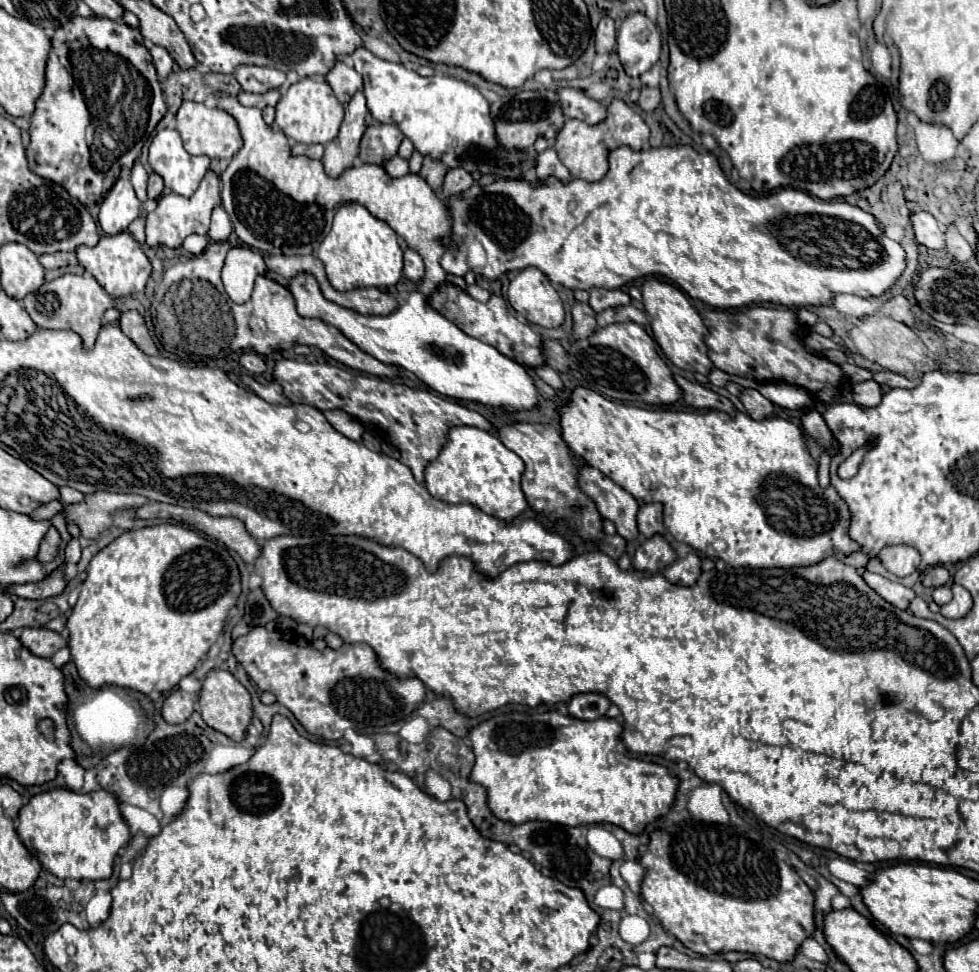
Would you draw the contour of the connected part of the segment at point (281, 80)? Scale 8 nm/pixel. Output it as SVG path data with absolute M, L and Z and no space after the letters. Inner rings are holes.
M239 66L233 76L241 84L241 90L253 94L265 94L269 90L279 90L285 84L285 72L267 66Z

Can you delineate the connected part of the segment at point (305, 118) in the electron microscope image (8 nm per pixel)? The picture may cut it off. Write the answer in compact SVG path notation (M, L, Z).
M303 78L289 86L283 98L277 104L275 126L291 140L301 144L327 144L339 134L343 120L343 104L331 92L331 86L325 80Z

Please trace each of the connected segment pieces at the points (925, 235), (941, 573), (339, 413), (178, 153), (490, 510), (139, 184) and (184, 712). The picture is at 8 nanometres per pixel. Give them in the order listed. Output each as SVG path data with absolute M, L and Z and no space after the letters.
M911 212L909 214L913 232L915 232L915 240L927 248L933 250L941 250L943 248L943 230L939 228L937 220L927 214L927 212Z
M935 566L935 568L931 568L931 570L927 570L923 574L923 580L921 582L923 582L923 586L929 586L929 588L943 586L943 584L949 582L949 572L943 566Z
M325 410L323 412L325 418L329 420L329 424L341 432L343 436L347 436L349 440L355 440L355 442L361 442L361 436L363 436L363 424L359 424L359 420L355 420L351 414L343 412L343 410Z
M165 128L149 146L149 164L165 180L165 186L185 198L193 196L199 182L211 168L211 158L185 152L179 132Z
M455 426L449 430L447 444L439 456L425 468L425 486L437 500L451 504L469 502L489 516L511 522L527 508L521 492L523 470L523 460L505 448L495 434L475 426Z
M135 162L133 170L131 170L131 182L133 182L137 198L141 202L147 202L147 172L139 162Z
M175 690L169 694L169 698L163 704L163 718L171 724L179 724L187 720L193 714L193 706L199 700L199 694L183 694L181 690Z

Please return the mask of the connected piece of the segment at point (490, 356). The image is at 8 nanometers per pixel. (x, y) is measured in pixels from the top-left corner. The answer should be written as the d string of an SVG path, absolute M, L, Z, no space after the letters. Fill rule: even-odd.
M299 272L289 280L287 288L297 302L299 316L317 318L329 326L335 326L369 356L415 374L423 384L443 396L501 406L507 410L529 410L537 404L537 388L521 364L503 356L497 348L467 336L453 322L433 310L427 296L421 292L409 294L407 302L389 316L363 316L351 308L329 302L323 296L315 276L309 272Z

